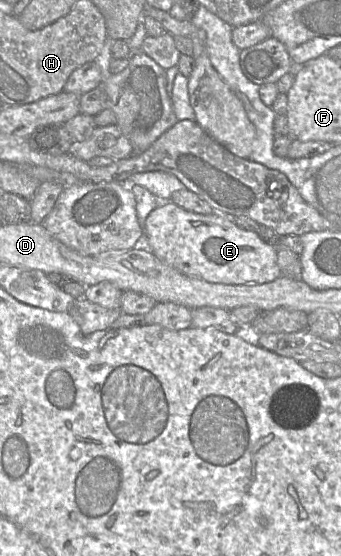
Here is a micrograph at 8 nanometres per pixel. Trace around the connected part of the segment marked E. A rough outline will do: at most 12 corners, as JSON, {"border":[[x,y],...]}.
{"border":[[218,212],[149,213],[149,251],[189,277],[259,285],[276,248]]}

